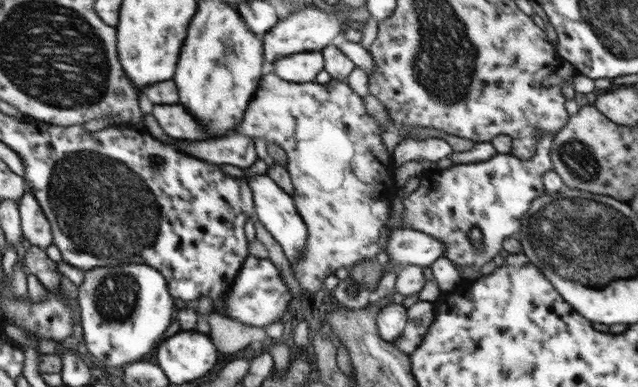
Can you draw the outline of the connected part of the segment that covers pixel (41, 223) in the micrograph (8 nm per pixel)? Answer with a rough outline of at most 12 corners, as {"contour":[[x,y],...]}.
{"contour":[[29,187],[18,206],[25,243],[53,242],[51,226]]}

